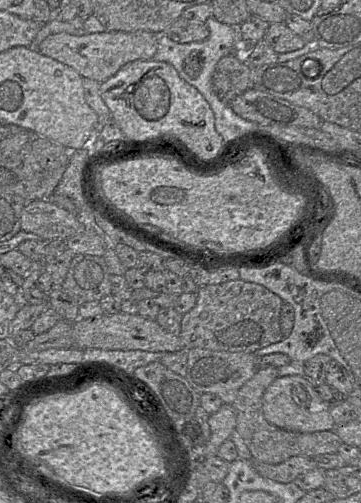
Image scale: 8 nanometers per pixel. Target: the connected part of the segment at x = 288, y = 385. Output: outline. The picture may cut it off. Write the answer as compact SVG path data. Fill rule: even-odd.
M304 375L278 376L265 390L262 397L262 411L265 419L287 431L312 433L323 430L335 430L330 407L317 392L316 387Z

